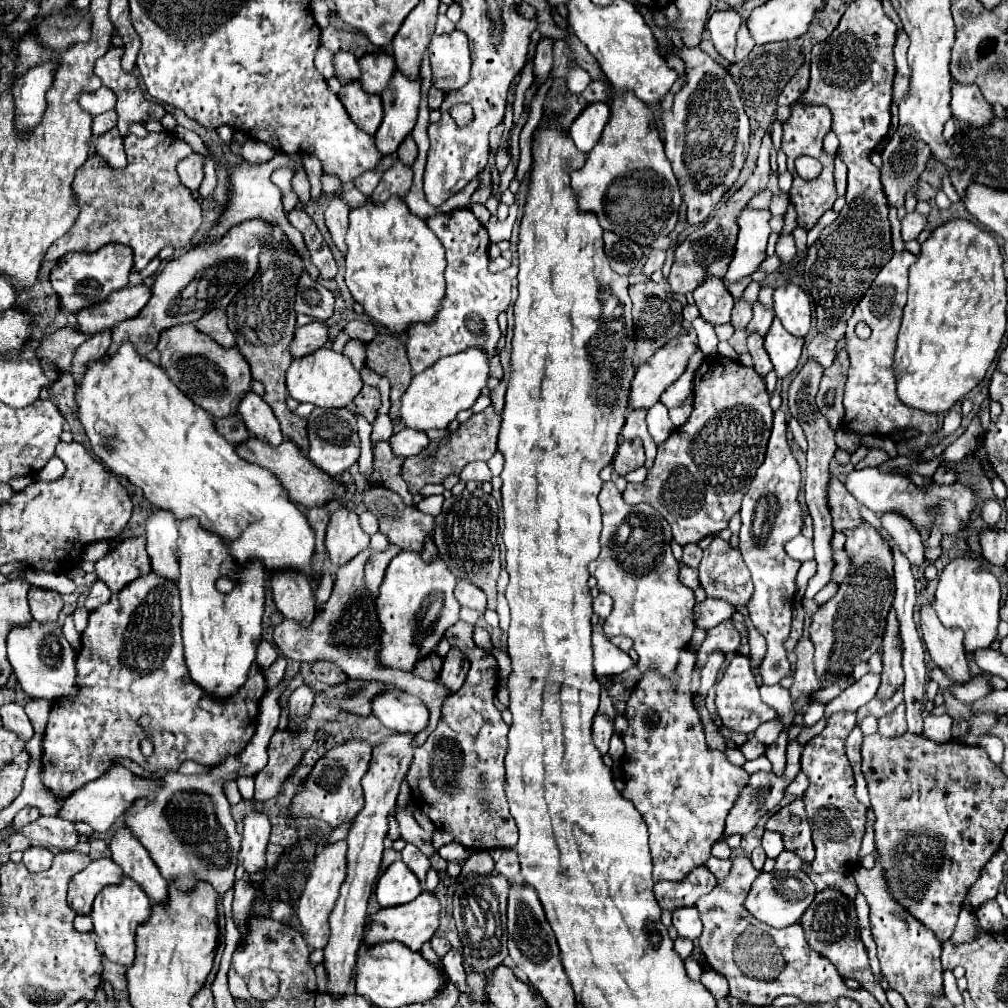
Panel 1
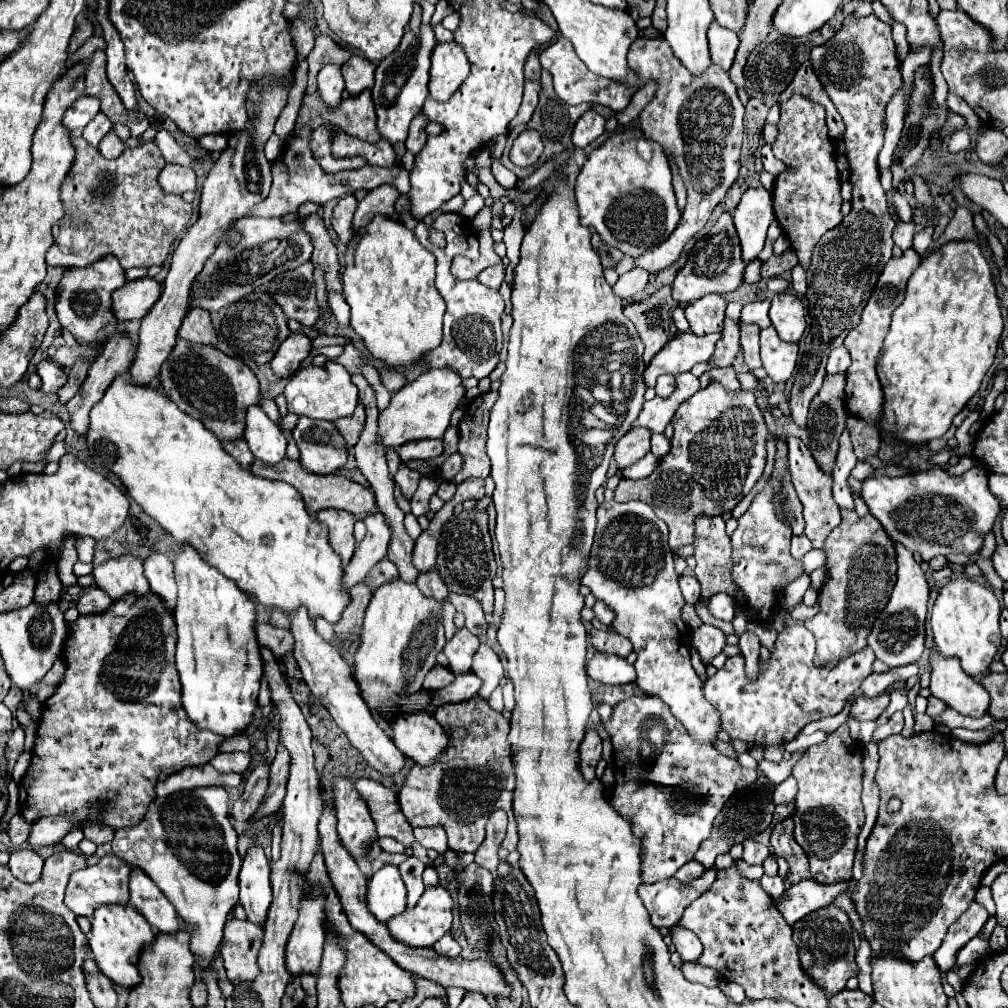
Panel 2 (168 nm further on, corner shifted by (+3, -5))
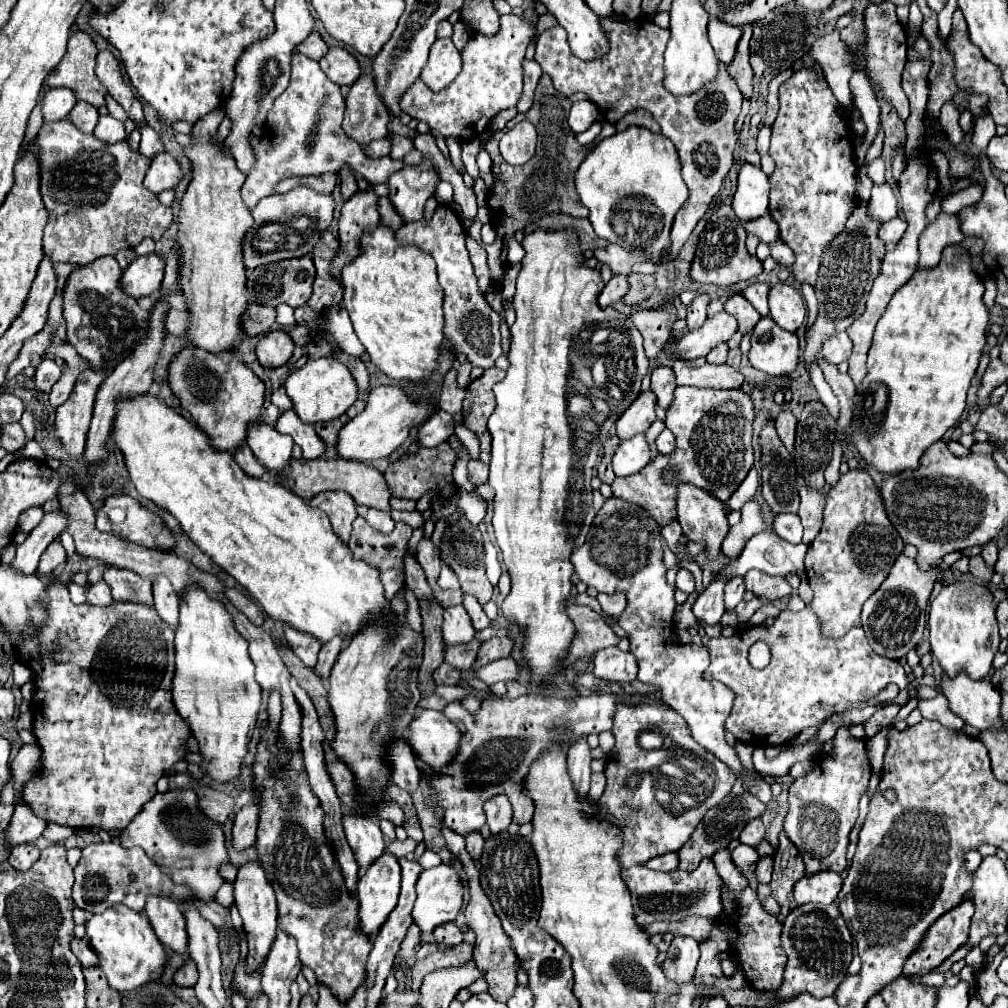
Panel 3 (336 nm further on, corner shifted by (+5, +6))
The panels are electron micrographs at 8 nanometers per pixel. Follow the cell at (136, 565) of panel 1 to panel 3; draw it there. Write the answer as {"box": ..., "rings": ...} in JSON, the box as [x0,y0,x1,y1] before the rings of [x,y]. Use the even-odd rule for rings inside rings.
{"box":[103,565,153,603],"rings":[[[109,565],[103,573],[103,581],[111,587],[113,599],[117,601],[135,601],[135,603],[153,603],[151,581],[143,579],[135,571],[119,569]]]}

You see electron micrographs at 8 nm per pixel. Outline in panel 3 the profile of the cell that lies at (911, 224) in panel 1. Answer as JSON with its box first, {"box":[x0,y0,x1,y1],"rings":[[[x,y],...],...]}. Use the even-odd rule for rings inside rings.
{"box":[879,217,907,243],"rings":[[[895,217],[895,219],[891,219],[891,221],[887,221],[887,223],[883,223],[883,225],[881,225],[881,231],[879,231],[879,235],[881,235],[881,239],[883,239],[885,243],[889,243],[889,241],[897,243],[897,241],[903,237],[905,229],[907,229],[907,223],[905,223],[905,219],[899,219],[899,217]]]}

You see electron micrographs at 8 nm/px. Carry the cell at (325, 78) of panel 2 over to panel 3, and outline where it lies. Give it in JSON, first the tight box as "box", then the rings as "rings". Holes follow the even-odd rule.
{"box":[241,53,403,209],"rings":[[[295,53],[291,63],[291,83],[269,111],[263,139],[253,149],[257,155],[257,167],[253,167],[241,187],[245,205],[253,209],[259,199],[273,195],[275,185],[287,177],[339,173],[343,167],[349,167],[353,173],[365,177],[371,185],[387,183],[387,179],[403,167],[403,161],[391,157],[369,159],[361,145],[343,133],[343,111],[345,101],[339,85],[321,71],[319,61]]]}

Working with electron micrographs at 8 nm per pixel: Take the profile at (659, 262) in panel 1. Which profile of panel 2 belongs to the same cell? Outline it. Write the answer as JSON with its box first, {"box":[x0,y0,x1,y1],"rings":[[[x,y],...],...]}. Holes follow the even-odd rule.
{"box":[613,268,649,300],"rings":[[[633,268],[619,276],[619,280],[613,284],[613,292],[621,300],[629,300],[631,296],[635,296],[637,292],[641,292],[647,286],[647,280],[649,280],[649,274],[645,270]]]}

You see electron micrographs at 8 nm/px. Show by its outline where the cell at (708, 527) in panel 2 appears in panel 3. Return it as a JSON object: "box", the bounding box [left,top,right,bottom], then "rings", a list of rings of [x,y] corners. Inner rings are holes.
{"box":[677,485,729,561],"rings":[[[681,485],[677,491],[677,521],[689,541],[705,543],[707,561],[719,559],[721,541],[729,531],[723,501],[699,487]]]}

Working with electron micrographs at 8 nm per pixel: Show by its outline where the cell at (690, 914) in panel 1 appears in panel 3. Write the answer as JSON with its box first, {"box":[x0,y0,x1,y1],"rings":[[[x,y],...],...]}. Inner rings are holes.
{"box":[663,935,699,983],"rings":[[[677,935],[673,937],[667,949],[667,959],[663,961],[663,967],[669,979],[673,979],[675,983],[687,983],[693,979],[697,959],[699,959],[699,943],[693,937]]]}

